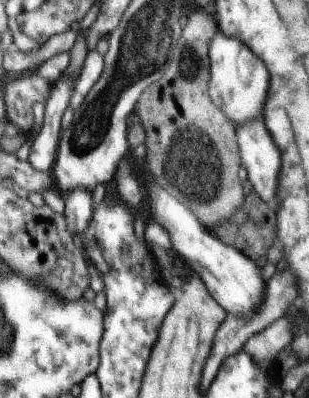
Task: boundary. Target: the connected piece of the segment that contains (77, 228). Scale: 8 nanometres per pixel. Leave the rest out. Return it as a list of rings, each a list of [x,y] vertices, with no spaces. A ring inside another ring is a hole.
[[[72,190],[63,197],[63,218],[70,235],[81,235],[87,228],[91,218],[90,192],[87,190]]]

